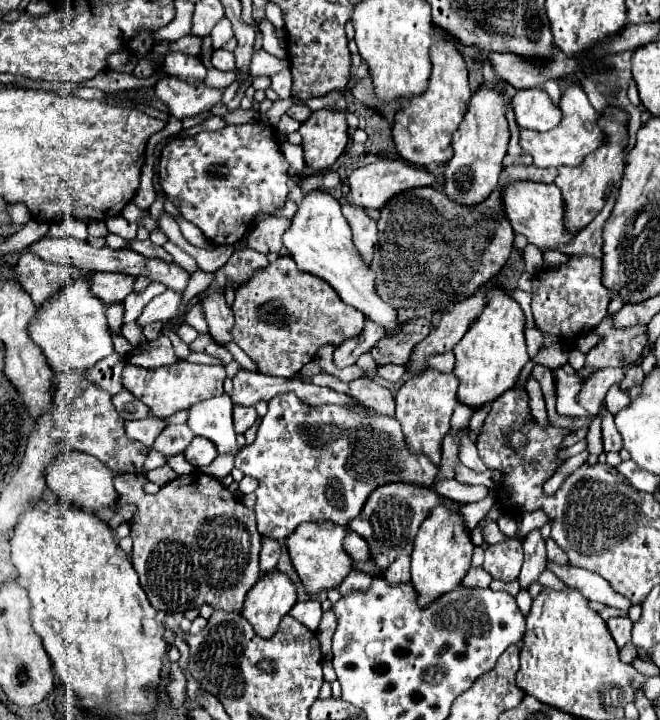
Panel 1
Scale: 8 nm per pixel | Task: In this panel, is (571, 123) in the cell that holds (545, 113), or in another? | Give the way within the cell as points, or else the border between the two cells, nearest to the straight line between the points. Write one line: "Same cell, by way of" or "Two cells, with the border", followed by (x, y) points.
Two cells, with the border (520, 129), (535, 130), (536, 132), (552, 130), (562, 121), (562, 111), (559, 106)

